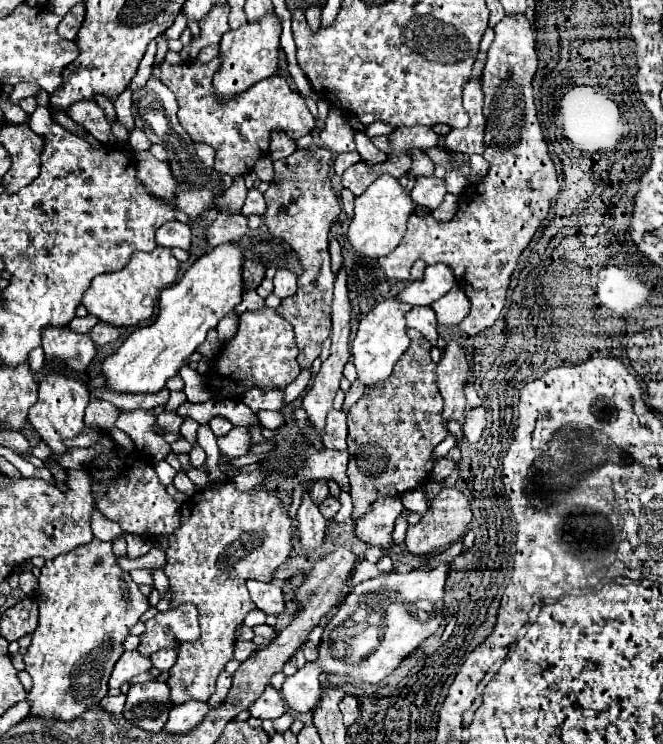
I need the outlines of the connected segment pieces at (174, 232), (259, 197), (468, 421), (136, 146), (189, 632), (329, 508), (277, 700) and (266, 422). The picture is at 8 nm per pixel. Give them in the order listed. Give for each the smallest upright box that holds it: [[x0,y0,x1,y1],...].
[[155,220,191,250],[241,188,265,216],[463,408,485,444],[129,128,151,152],[137,602,199,656],[319,496,339,518],[249,686,285,720],[255,410,283,430]]

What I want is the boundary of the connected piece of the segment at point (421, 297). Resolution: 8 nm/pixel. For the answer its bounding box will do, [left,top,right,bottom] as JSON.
[395,264,455,306]

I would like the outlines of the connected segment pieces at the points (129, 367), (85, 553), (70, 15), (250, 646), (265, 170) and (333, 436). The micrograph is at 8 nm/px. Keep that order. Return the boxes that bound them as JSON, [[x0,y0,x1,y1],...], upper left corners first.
[[101,244,243,394],[23,538,149,720],[57,4,85,40],[235,642,257,662],[253,156,273,182],[323,409,347,450]]

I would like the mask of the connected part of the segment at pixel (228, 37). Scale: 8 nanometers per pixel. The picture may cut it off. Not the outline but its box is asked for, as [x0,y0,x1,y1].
[213,14,281,100]

